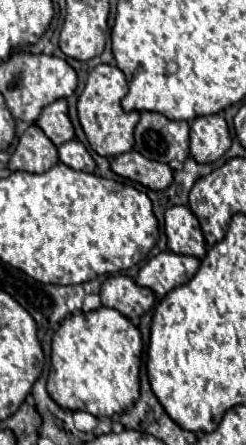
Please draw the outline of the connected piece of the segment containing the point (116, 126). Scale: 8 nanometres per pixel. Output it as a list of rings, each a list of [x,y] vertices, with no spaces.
[[[98,64],[90,72],[90,76],[86,80],[86,88],[78,98],[78,120],[84,128],[88,144],[96,154],[100,154],[104,158],[114,158],[114,156],[126,154],[134,146],[134,128],[136,128],[140,116],[138,116],[138,112],[122,110],[120,100],[126,96],[126,92],[128,92],[128,84],[126,84],[122,70],[118,70],[116,66]]]

